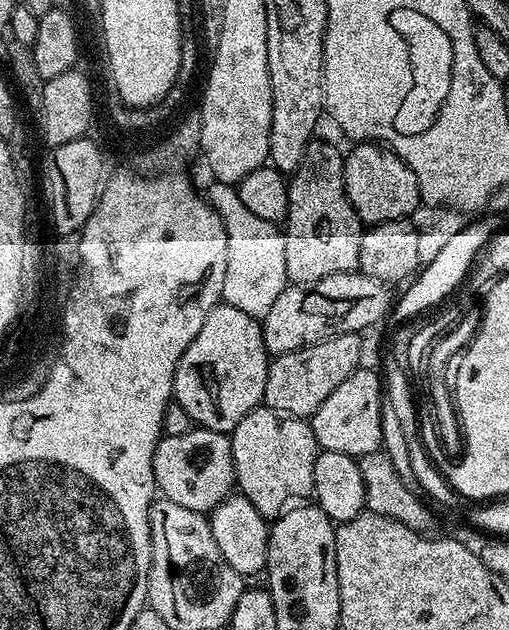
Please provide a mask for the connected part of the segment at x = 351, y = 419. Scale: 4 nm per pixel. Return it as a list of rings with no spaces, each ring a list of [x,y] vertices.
[[[358,366],[354,372],[347,374],[347,378],[331,390],[331,395],[323,398],[323,406],[313,412],[309,425],[320,451],[347,454],[354,458],[382,451],[387,436],[387,426],[381,421],[383,380],[365,367]]]

